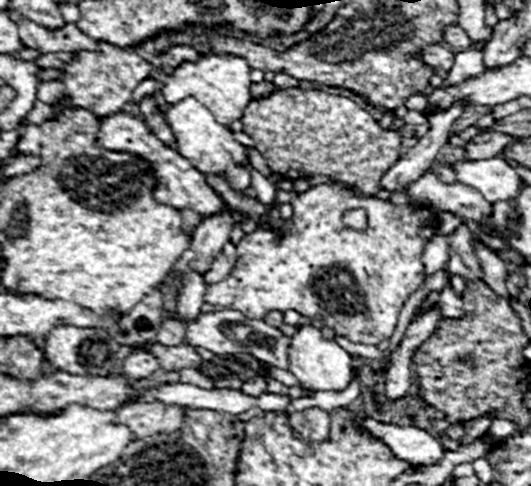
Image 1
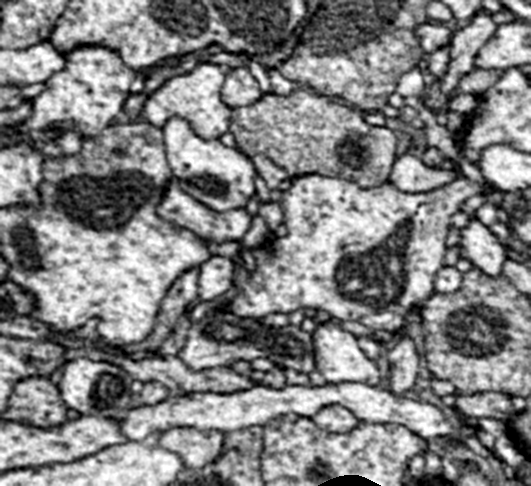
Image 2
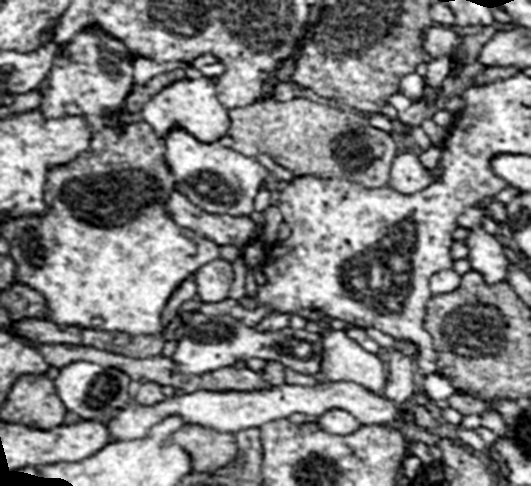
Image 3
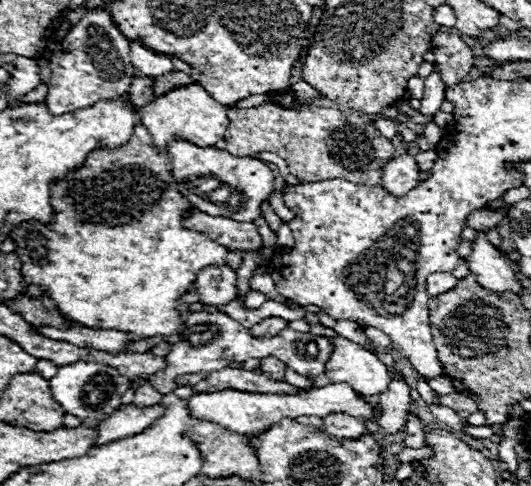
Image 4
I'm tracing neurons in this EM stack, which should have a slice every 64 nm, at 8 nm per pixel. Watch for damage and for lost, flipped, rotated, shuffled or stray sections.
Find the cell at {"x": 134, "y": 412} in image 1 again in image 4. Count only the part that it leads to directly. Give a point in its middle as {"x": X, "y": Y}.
{"x": 226, "y": 454}

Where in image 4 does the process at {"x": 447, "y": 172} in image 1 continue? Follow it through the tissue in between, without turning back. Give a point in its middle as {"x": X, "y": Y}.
{"x": 426, "y": 160}

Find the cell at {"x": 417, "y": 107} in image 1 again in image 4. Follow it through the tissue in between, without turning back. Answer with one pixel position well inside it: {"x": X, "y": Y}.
{"x": 416, "y": 86}

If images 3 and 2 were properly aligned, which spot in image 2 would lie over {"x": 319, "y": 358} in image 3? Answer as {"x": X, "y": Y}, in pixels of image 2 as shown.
{"x": 319, "y": 358}

